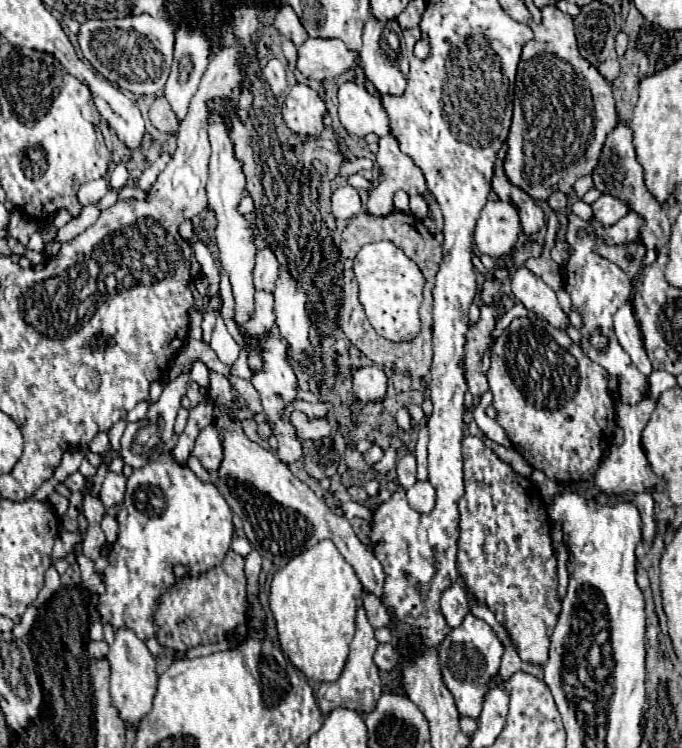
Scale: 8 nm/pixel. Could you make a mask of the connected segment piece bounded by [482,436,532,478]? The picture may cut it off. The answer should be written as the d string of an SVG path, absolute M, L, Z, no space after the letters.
M482 436L482 442L488 446L488 448L492 448L496 454L498 454L498 458L500 460L504 460L504 462L508 462L518 474L522 474L522 476L526 476L526 478L530 478L530 474L532 474L532 466L514 450L514 448L506 448L506 446L500 446L500 444L494 444L492 440L488 440L486 436Z

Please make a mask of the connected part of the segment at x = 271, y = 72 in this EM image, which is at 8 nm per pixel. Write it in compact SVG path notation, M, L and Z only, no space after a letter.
M270 58L270 60L262 66L262 74L264 74L264 78L266 78L266 82L268 82L268 86L270 86L270 90L272 90L274 96L280 96L280 94L286 90L286 86L288 86L286 66L284 66L280 60Z

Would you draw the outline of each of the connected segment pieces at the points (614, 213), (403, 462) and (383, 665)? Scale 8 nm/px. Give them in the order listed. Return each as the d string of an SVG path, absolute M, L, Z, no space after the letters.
M602 194L594 204L592 204L594 216L604 224L610 226L616 220L620 220L624 214L628 214L628 202L620 202L620 198L612 198L610 194Z
M408 452L408 454L404 454L400 460L398 460L398 478L396 478L396 482L404 488L404 490L408 490L414 482L416 482L416 456L414 456L414 452Z
M378 644L376 652L374 652L374 662L380 670L394 670L398 666L398 656L396 656L396 650L392 644Z

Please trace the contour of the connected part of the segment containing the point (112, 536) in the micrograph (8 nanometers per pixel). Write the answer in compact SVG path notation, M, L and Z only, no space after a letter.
M106 514L104 520L102 520L102 530L106 534L108 544L114 544L116 542L116 536L118 536L118 522L116 522L116 518L112 518L112 516Z

